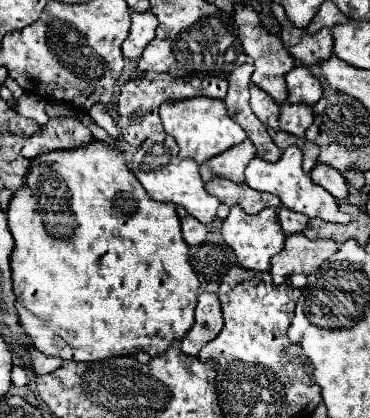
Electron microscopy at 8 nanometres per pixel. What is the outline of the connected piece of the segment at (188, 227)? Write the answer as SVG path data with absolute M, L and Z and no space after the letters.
M177 208L177 216L181 220L181 230L183 230L183 238L189 246L197 246L205 242L207 236L207 226L201 224L199 220L193 220L193 216L189 216L185 212L185 208Z

